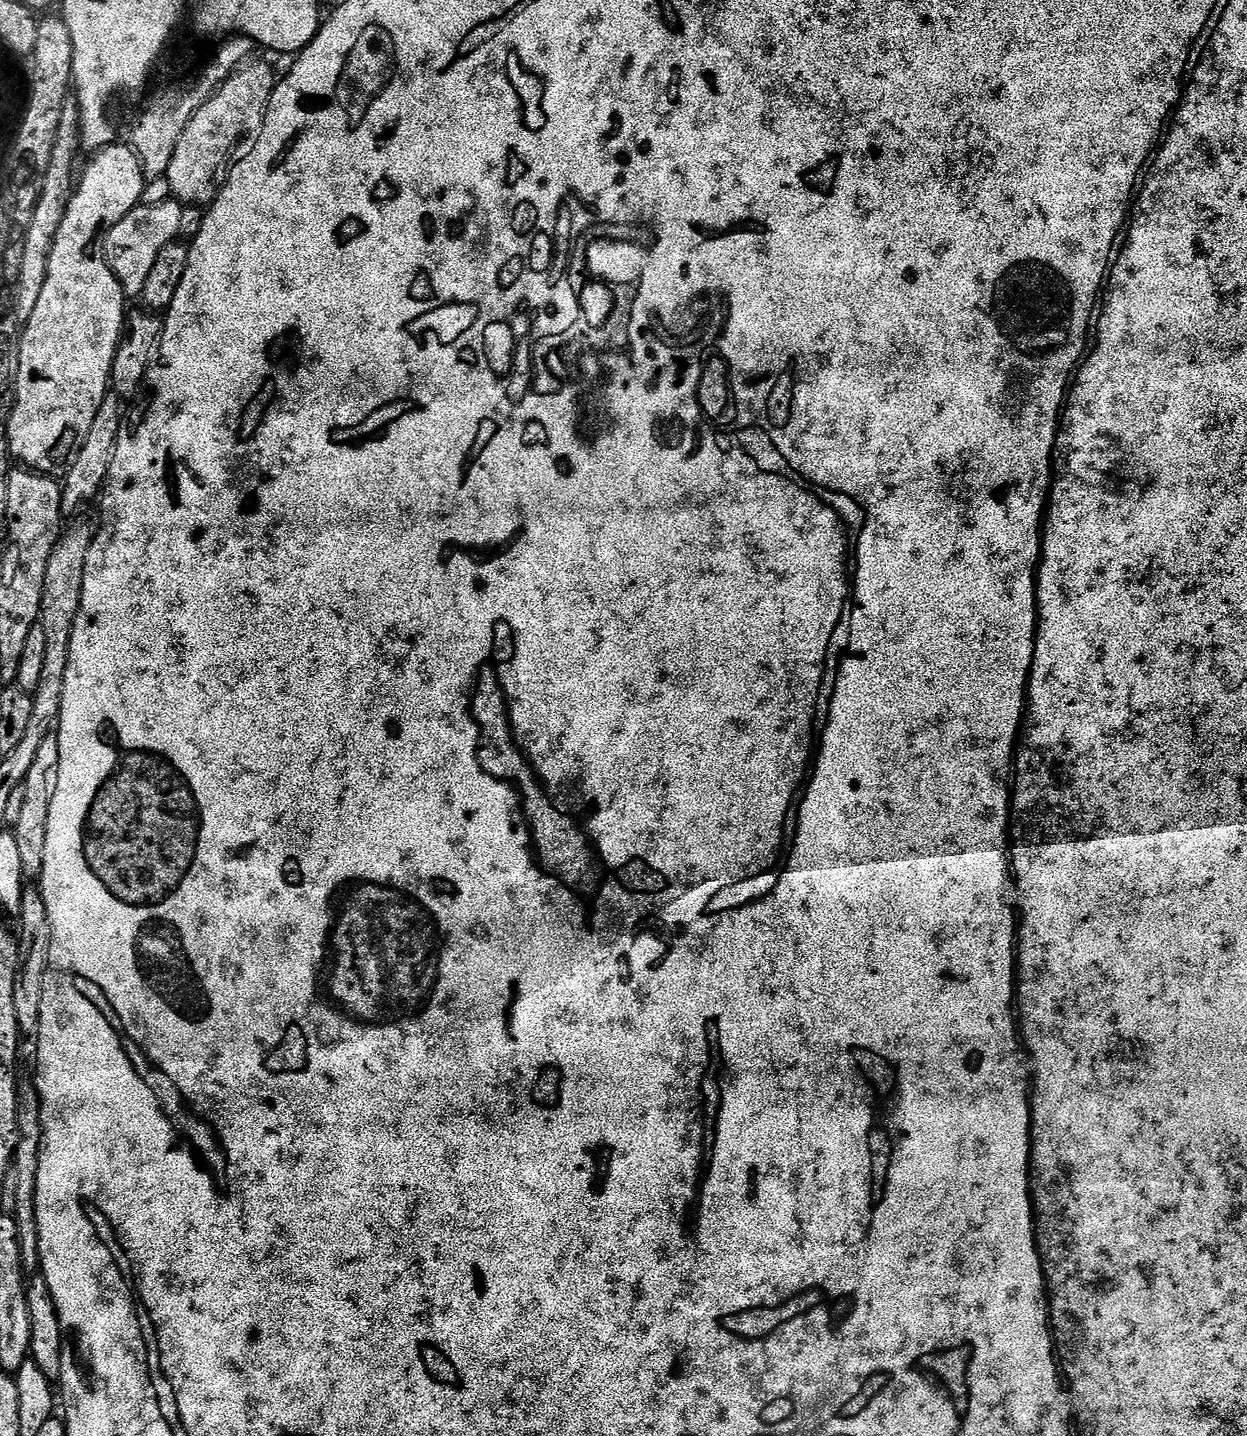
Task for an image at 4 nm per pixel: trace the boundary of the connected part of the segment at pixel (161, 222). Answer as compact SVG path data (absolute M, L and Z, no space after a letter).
M175 198L163 200L157 204L141 202L104 237L104 252L108 256L108 265L114 270L118 282L123 286L125 297L140 298L142 296L146 278L158 259L158 253L180 236L184 207L185 205Z

